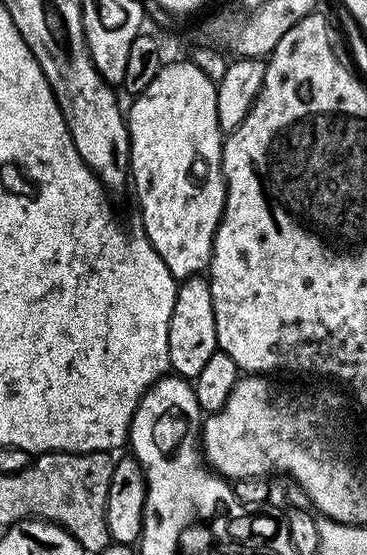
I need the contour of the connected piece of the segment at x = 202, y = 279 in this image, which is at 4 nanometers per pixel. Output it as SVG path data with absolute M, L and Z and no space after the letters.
M203 274L190 276L176 287L173 314L169 318L170 371L179 378L194 378L201 374L205 362L213 358L218 346L211 281Z

